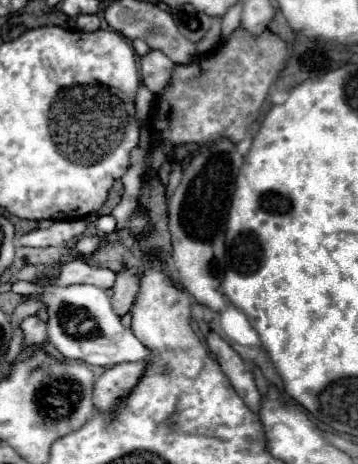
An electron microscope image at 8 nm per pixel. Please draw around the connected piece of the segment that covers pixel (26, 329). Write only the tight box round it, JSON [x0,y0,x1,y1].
[20,314,48,348]

